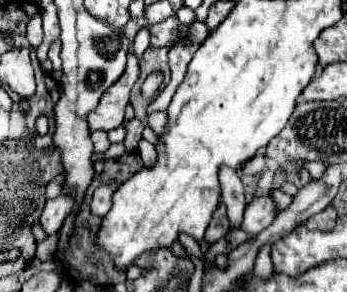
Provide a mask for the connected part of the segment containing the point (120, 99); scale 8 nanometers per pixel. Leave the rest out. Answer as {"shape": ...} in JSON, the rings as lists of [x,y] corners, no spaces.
{"shape":[[[128,52],[128,66],[122,74],[122,78],[118,78],[118,82],[114,82],[100,98],[100,104],[88,114],[88,126],[90,132],[96,130],[114,130],[118,126],[122,126],[124,122],[124,108],[128,104],[128,96],[130,96],[130,88],[134,86],[134,82],[138,80],[138,60],[136,56],[132,56],[132,52]]]}

